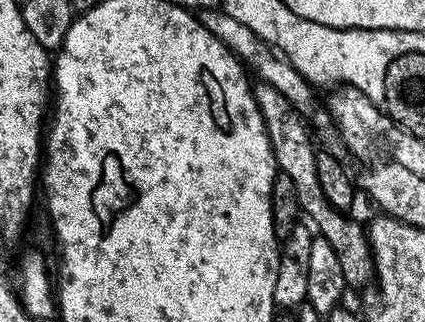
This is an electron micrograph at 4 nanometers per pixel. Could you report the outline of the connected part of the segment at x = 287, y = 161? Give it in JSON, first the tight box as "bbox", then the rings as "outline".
{"bbox":[252,83,375,290],"outline":[[[257,83],[252,86],[252,91],[255,103],[259,107],[259,115],[263,115],[267,139],[271,143],[273,158],[277,160],[277,168],[283,175],[291,175],[295,195],[299,195],[299,207],[302,214],[306,218],[310,217],[308,220],[315,226],[316,232],[326,237],[335,255],[339,255],[346,286],[353,290],[363,288],[368,281],[370,284],[374,280],[375,270],[373,248],[369,245],[366,226],[352,221],[349,215],[331,207],[331,203],[327,203],[327,195],[323,195],[323,187],[319,187],[319,171],[315,171],[315,155],[318,150],[313,146],[314,138],[311,136],[311,129],[306,118],[280,91],[275,91],[275,87]]]}

